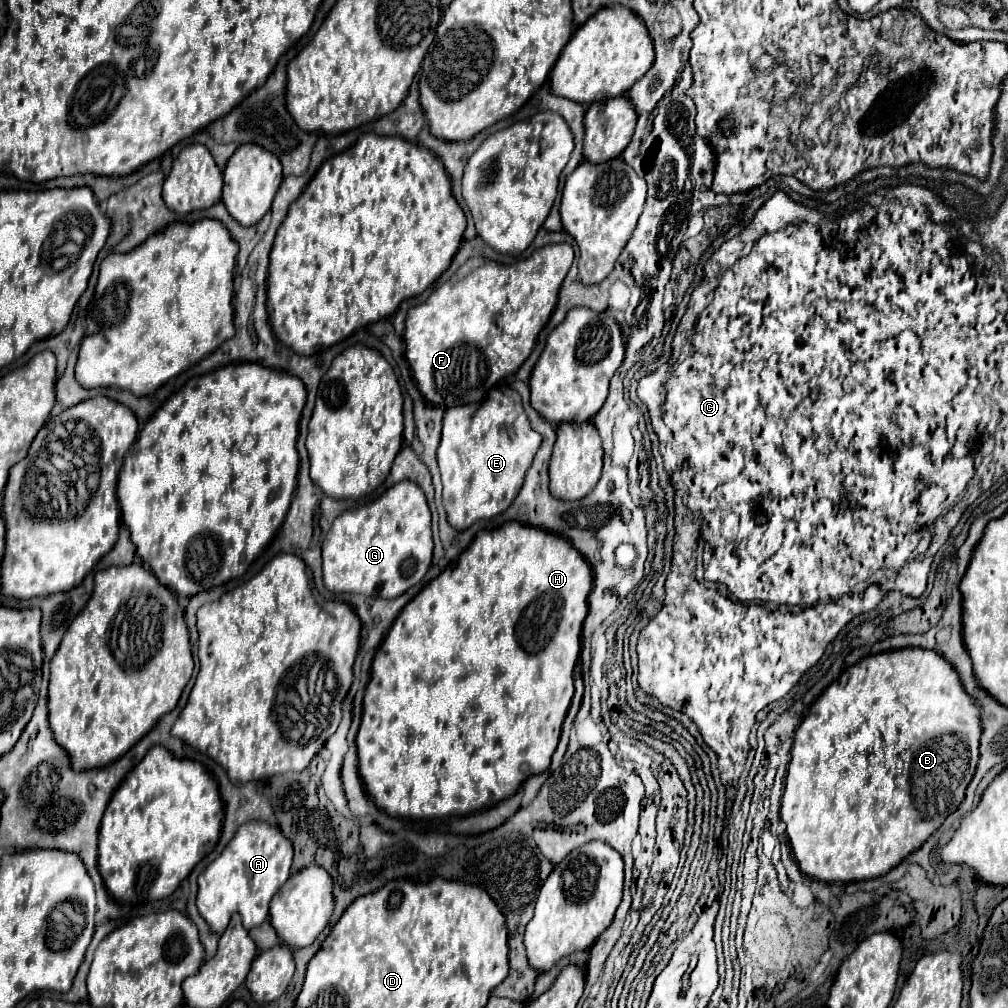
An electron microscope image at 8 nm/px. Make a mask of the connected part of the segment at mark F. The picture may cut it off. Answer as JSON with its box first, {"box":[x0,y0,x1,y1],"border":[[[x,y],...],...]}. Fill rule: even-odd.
{"box":[403,244,575,408],"border":[[[549,244],[511,266],[497,264],[483,256],[469,258],[423,304],[409,308],[403,334],[405,358],[425,400],[437,404],[439,408],[481,402],[499,380],[517,372],[529,358],[539,330],[549,320],[557,304],[559,286],[571,268],[573,256],[575,254],[569,244]]]}

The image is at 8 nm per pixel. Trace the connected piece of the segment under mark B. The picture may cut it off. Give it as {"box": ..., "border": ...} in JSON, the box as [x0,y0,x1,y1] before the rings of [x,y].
{"box":[781,648,979,882],"border":[[[903,648],[893,652],[881,652],[875,656],[865,656],[853,666],[849,666],[809,708],[809,714],[795,730],[795,742],[791,748],[789,774],[785,776],[785,788],[781,798],[781,820],[787,826],[787,838],[791,844],[791,852],[803,874],[823,880],[823,882],[857,882],[869,880],[887,874],[895,868],[903,858],[907,858],[913,850],[921,848],[921,844],[943,824],[943,820],[957,810],[961,800],[965,798],[965,788],[971,782],[979,758],[979,706],[975,700],[961,688],[957,680],[957,672],[953,666],[933,650],[925,648]]]}

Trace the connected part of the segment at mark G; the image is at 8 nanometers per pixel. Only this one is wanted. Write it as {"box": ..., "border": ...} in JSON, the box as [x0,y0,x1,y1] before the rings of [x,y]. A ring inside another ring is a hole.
{"box":[323,480,433,598],"border":[[[403,480],[389,488],[379,500],[361,506],[357,510],[343,512],[333,528],[325,536],[323,548],[323,584],[331,592],[353,592],[371,598],[397,598],[405,594],[411,586],[421,582],[425,576],[433,554],[433,538],[431,538],[431,510],[427,506],[425,494],[411,480]]]}

